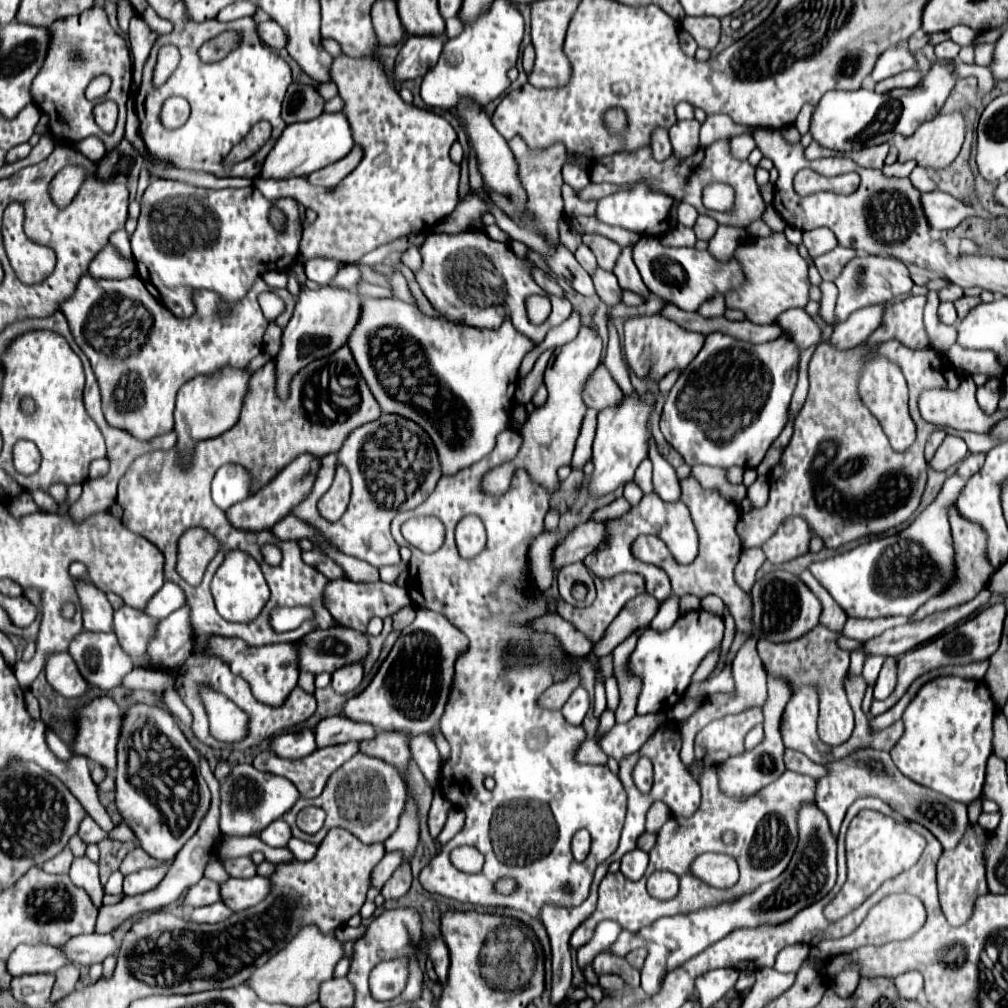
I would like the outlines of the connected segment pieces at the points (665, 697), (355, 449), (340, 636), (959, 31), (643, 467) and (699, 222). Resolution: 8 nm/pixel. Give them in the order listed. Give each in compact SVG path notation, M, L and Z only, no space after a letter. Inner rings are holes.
M702 609L692 611L688 615L680 615L676 623L664 633L658 633L650 627L642 631L634 653L630 655L630 671L642 677L644 681L644 689L638 697L638 715L672 709L688 689L690 677L698 669L700 661L714 647L720 645L722 635L724 635L722 617L710 615Z
M382 415L376 421L366 423L366 425L358 427L356 431L352 431L350 437L344 441L342 449L334 455L320 457L320 463L322 463L322 467L318 469L318 479L314 481L314 491L310 491L310 495L304 499L304 503L298 503L298 507L294 507L294 511L290 511L290 515L298 515L298 519L306 519L306 523L310 523L310 527L314 527L316 531L322 531L322 537L326 539L326 543L334 543L334 547L338 547L338 551L342 551L344 555L354 555L356 559L362 559L376 567L398 565L400 553L398 553L398 545L396 545L394 537L390 535L390 521L394 519L394 515L398 511L414 509L416 505L420 505L434 491L436 481L442 477L436 447L434 447L434 443L430 443L430 437L426 435L426 431L422 431L422 427L418 427L418 423L414 423L412 419L406 419L400 415ZM338 463L346 465L350 471L352 499L350 499L346 513L336 523L328 523L326 519L320 517L316 503L332 485Z
M316 629L304 635L298 643L298 671L334 673L338 667L362 661L368 653L368 641L364 633L354 629Z
M958 25L958 27L952 27L952 29L950 29L950 39L952 39L954 43L958 43L960 47L972 45L972 43L976 41L976 37L978 37L978 33L970 31L970 27L962 27L962 25Z
M644 459L634 475L634 481L638 483L638 487L644 491L644 493L650 493L652 491L652 463L648 459Z
M700 215L700 217L696 219L694 233L696 233L698 239L710 241L710 239L714 237L714 233L716 233L716 227L718 227L718 223L716 223L714 219L710 219L710 217L706 217L706 215Z

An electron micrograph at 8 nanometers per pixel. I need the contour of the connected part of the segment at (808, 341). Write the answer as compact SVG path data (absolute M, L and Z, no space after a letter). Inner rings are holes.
M804 309L784 311L782 315L778 315L774 323L784 331L790 331L790 335L794 335L794 343L798 343L798 347L802 349L822 341L818 325L804 313Z

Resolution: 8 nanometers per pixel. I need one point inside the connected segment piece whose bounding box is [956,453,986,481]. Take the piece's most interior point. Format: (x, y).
(973, 462)

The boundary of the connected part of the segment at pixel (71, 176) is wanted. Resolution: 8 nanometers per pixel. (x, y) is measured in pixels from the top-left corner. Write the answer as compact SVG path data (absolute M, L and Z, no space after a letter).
M64 167L50 183L50 197L58 207L66 207L86 181L88 171L84 167Z

